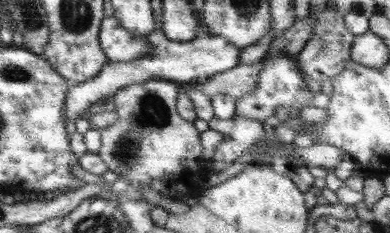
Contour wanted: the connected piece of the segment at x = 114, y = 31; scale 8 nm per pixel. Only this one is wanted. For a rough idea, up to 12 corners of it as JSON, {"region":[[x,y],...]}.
{"region":[[114,16],[102,23],[101,46],[113,62],[149,57],[154,45]]}

